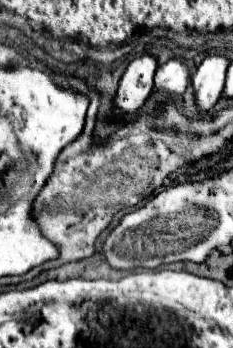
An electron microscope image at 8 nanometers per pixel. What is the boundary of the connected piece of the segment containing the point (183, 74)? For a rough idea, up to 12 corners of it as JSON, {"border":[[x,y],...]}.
{"border":[[170,60],[156,70],[154,92],[170,98],[184,94],[186,64]]}

